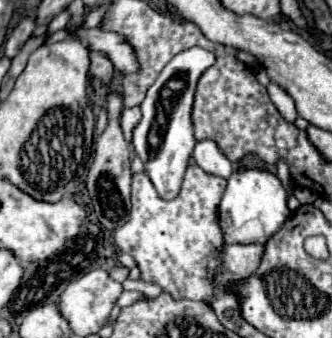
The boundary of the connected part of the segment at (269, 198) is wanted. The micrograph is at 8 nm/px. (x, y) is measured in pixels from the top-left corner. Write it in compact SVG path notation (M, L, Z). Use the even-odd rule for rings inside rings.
M236 168L228 178L228 186L220 202L220 226L226 244L266 244L266 240L286 222L288 214L292 214L288 208L288 196L290 192L276 174L260 168Z

